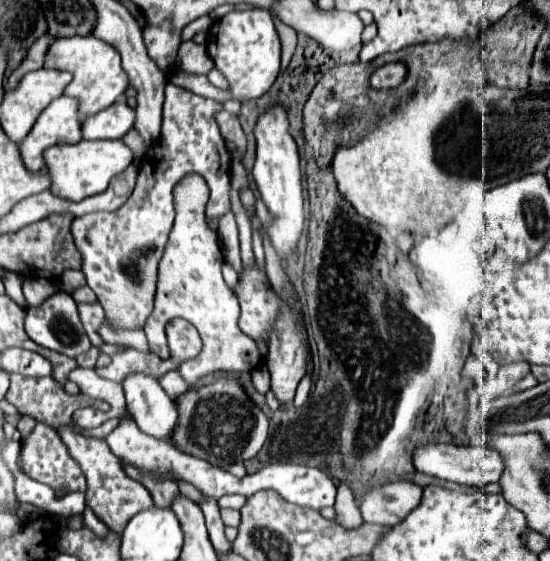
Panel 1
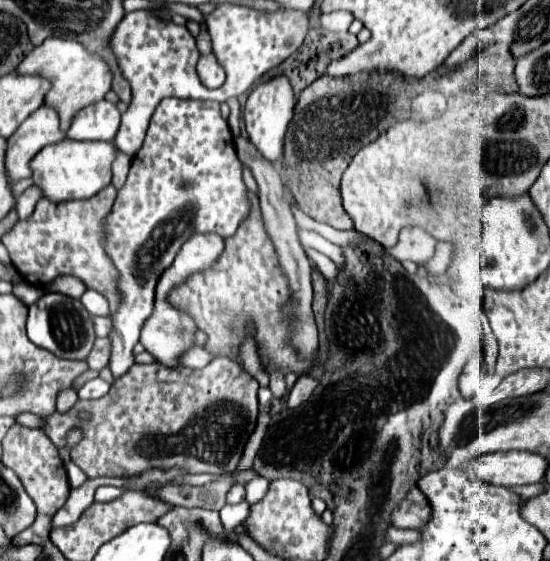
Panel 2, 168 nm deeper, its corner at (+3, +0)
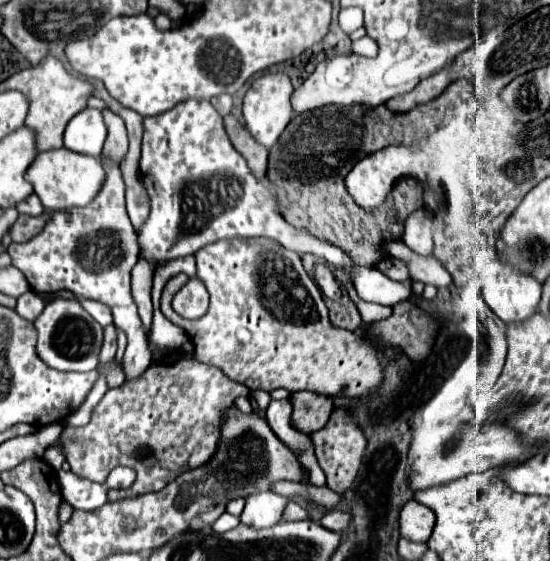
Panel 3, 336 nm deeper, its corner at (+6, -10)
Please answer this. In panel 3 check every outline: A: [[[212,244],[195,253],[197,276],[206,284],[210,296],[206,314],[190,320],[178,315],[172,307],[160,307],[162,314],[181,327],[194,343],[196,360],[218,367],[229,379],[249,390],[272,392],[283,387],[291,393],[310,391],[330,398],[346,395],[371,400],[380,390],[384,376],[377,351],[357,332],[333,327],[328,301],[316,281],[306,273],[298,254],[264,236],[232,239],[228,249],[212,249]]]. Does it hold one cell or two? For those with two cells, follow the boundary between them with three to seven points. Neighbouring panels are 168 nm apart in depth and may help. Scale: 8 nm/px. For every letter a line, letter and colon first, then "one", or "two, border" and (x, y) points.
A: one

